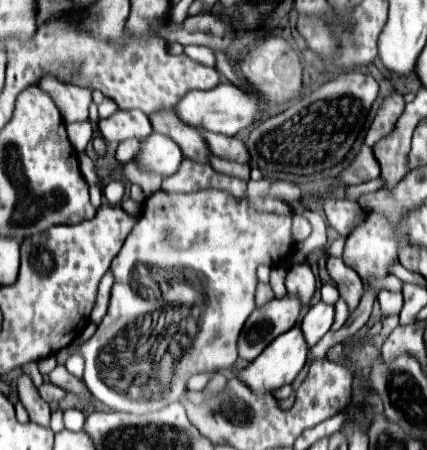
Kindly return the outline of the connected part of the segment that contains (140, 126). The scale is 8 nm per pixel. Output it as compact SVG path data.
M116 111L112 117L98 123L104 141L120 143L126 139L146 139L152 133L148 115L142 111Z

